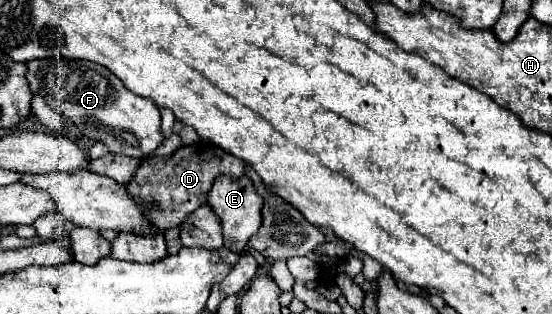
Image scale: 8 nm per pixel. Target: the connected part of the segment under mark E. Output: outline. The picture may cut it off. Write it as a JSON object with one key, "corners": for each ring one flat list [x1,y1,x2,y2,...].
{"corners":[[222,175,214,181,208,203,214,209,214,213,222,219,222,233,224,233,224,247,230,247,234,253,242,253,248,245,250,237,256,233,256,229,262,223,262,197,258,197,252,181,248,177,228,177]]}

